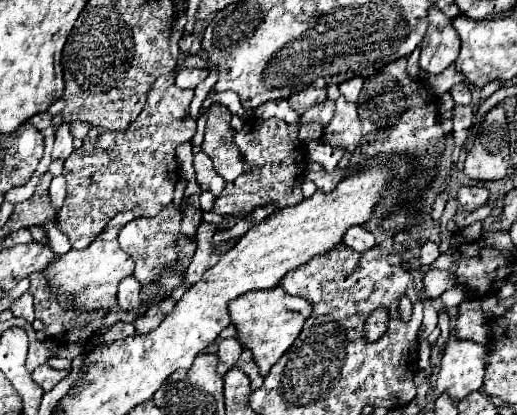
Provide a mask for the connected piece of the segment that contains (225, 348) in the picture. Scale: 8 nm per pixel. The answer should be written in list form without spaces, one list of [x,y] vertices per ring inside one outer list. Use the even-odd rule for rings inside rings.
[[[235,338],[221,340],[219,342],[219,350],[217,350],[217,358],[219,358],[217,372],[223,376],[227,370],[231,370],[237,364],[239,354],[241,354],[241,344]]]

